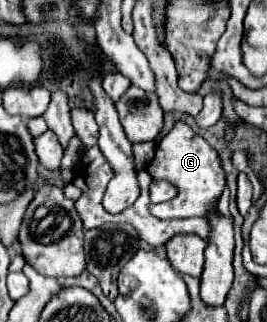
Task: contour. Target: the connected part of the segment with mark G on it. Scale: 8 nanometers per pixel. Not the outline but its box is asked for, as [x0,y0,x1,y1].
[147,121,225,219]

